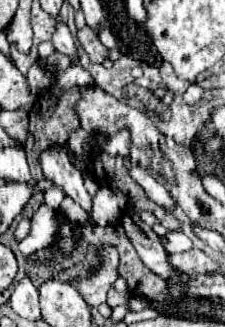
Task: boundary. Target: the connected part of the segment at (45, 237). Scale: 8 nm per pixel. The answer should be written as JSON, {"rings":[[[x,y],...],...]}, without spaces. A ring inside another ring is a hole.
{"rings":[[[40,205],[38,211],[30,219],[30,233],[20,241],[20,251],[30,257],[36,249],[42,249],[44,245],[52,245],[56,241],[58,229],[60,229],[60,215],[56,209],[50,209],[46,205]]]}

